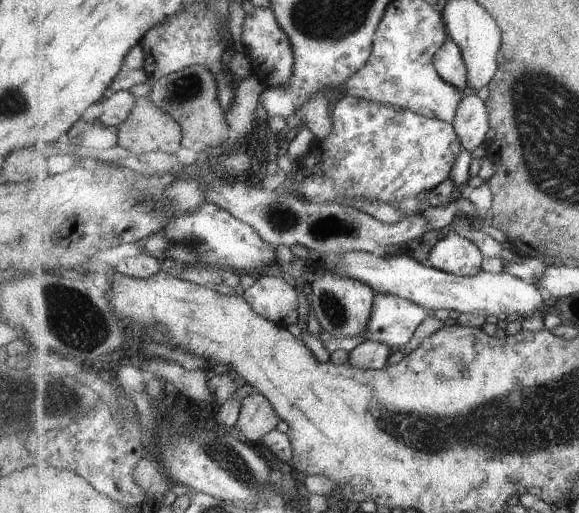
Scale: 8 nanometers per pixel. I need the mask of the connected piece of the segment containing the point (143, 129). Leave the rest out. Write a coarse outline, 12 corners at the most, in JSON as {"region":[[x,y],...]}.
{"region":[[150,95],[118,125],[133,153],[177,153],[183,128]]}

